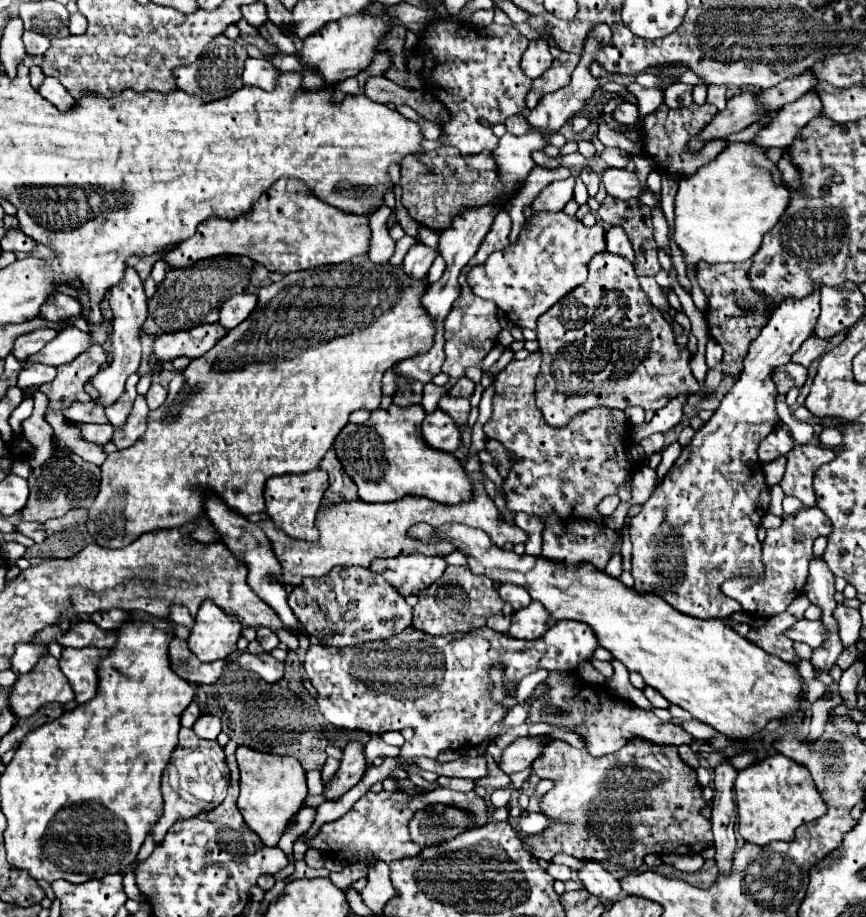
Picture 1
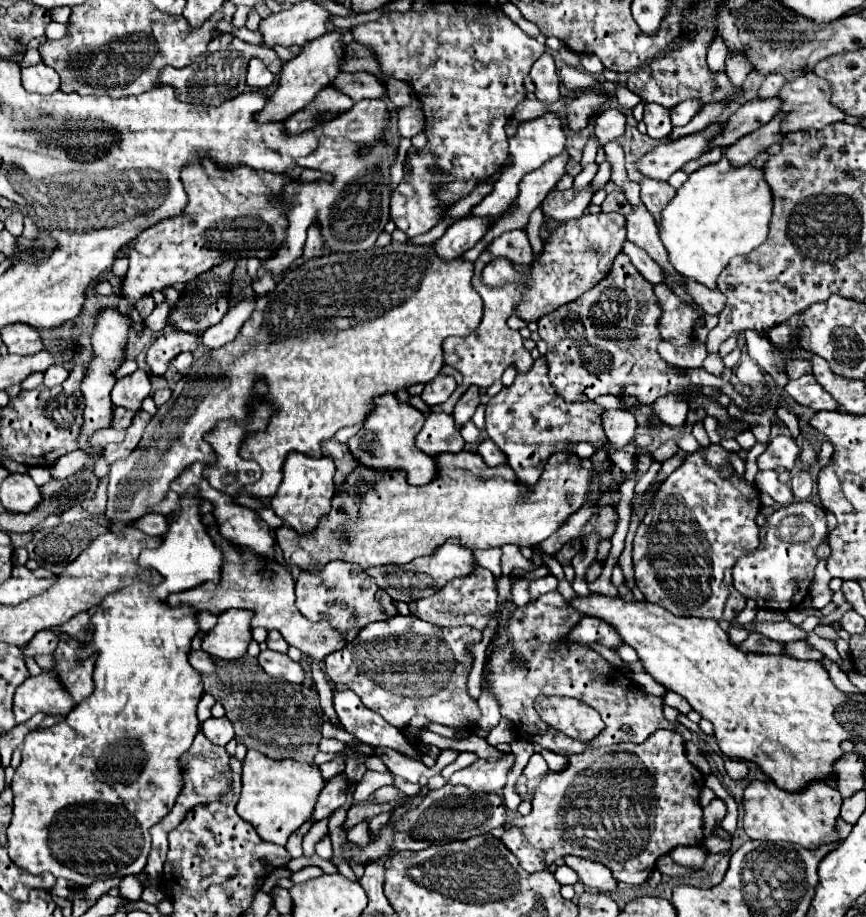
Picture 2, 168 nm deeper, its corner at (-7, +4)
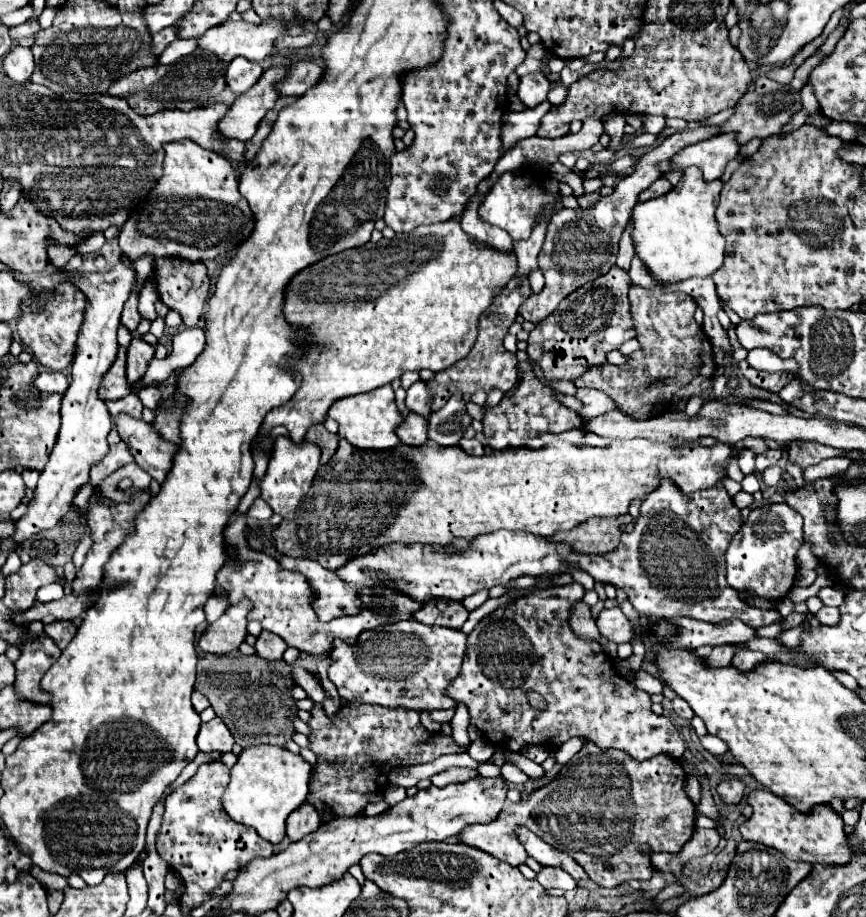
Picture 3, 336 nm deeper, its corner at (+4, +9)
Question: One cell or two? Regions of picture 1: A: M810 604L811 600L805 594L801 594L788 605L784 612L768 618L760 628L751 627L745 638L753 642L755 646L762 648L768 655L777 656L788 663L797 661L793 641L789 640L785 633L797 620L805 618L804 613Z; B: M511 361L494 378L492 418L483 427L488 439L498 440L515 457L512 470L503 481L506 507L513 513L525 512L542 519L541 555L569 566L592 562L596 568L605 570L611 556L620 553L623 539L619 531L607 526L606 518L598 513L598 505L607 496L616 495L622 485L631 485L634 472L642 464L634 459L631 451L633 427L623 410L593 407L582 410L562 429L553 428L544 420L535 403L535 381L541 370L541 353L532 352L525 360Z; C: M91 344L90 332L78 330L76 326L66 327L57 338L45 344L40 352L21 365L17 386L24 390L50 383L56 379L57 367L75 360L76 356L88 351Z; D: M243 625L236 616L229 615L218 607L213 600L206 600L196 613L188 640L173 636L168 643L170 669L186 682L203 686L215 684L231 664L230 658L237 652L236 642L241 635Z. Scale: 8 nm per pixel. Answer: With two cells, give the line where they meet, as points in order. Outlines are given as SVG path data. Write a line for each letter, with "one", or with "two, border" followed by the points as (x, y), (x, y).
A: one
B: one
C: two, border (26, 362), (41, 362), (56, 367)
D: two, border (187, 640), (186, 646), (202, 661), (211, 662), (217, 659), (229, 659)

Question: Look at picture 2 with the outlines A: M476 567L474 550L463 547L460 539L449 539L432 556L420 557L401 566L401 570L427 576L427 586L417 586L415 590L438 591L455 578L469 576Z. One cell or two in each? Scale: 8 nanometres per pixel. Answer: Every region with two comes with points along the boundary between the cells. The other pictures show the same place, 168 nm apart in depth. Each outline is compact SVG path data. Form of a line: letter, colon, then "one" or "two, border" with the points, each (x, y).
A: one

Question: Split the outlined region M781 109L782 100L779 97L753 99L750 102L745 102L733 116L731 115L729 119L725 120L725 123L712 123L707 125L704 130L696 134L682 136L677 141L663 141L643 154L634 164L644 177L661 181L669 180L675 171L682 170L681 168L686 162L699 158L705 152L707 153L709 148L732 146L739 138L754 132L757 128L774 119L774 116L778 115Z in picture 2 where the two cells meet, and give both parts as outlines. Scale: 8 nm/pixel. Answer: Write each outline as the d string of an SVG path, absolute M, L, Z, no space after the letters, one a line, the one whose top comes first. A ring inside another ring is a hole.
M779 97L753 99L745 102L733 116L725 120L722 133L711 139L709 148L732 146L739 138L754 132L774 119L781 109L782 100Z
M712 123L696 134L685 135L677 141L663 141L643 154L635 166L644 177L666 181L682 166L709 150L709 143L722 133L724 123Z

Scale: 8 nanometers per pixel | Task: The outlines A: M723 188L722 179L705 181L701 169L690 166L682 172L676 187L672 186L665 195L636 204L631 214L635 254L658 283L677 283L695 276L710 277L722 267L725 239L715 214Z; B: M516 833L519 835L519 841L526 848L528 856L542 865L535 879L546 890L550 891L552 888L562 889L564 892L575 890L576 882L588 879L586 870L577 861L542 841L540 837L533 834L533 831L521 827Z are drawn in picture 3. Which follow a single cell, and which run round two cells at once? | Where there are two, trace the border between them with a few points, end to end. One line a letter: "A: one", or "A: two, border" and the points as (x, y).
A: one
B: two, border (542, 866), (547, 865), (565, 870), (576, 881)

